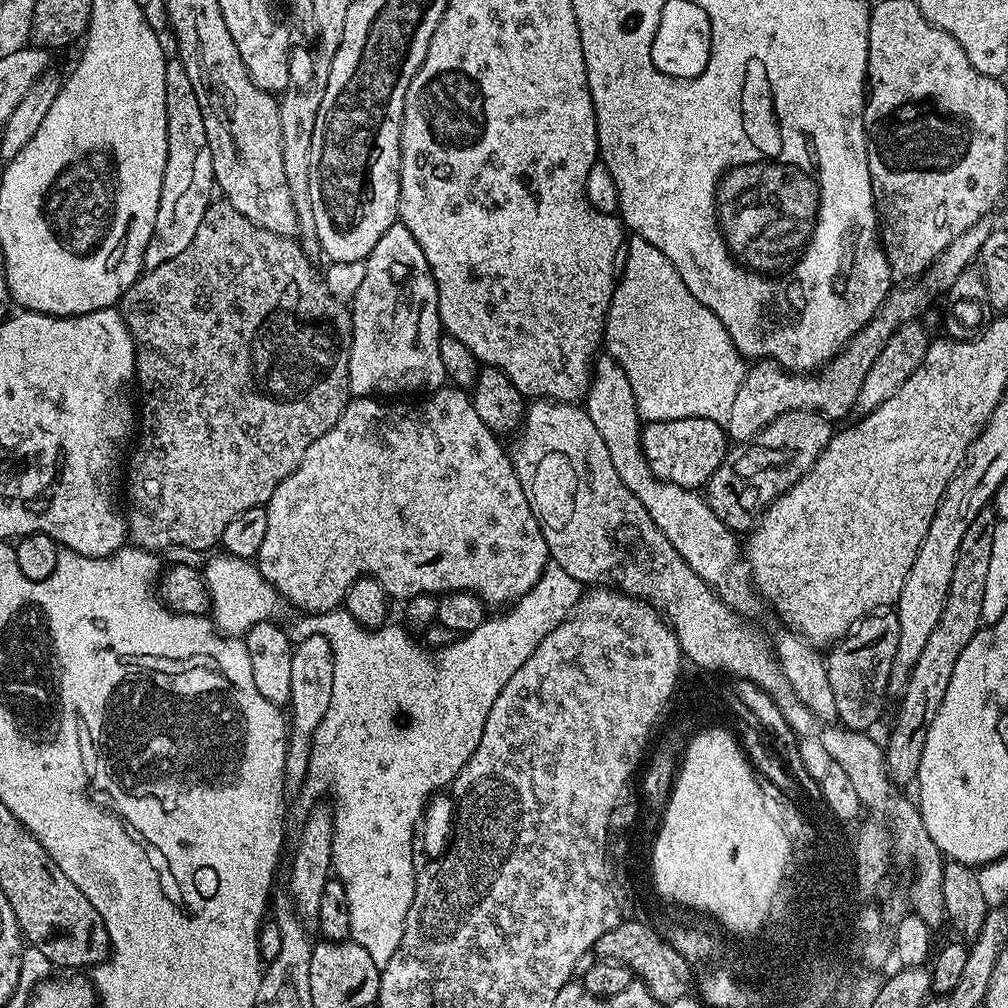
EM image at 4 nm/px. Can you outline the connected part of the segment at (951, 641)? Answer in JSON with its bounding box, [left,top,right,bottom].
[885,507,997,784]

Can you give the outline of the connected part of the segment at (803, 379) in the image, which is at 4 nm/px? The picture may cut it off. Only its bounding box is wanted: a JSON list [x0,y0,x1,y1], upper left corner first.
[726,218,994,442]

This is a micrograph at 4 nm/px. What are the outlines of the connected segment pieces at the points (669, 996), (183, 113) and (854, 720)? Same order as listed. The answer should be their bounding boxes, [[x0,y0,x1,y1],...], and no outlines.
[[594,918,694,1005],[144,58,214,270],[826,607,900,732]]

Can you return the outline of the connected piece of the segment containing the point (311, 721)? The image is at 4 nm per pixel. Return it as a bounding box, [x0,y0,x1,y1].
[284,634,332,781]

